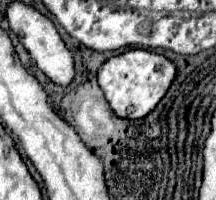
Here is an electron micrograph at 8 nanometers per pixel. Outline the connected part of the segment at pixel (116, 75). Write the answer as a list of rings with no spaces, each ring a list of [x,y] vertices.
[[[131,48],[125,50],[123,54],[109,58],[107,62],[101,64],[97,72],[99,86],[113,112],[121,118],[131,118],[131,120],[147,116],[157,106],[157,102],[165,96],[173,78],[175,78],[175,66],[165,56],[143,48]]]

